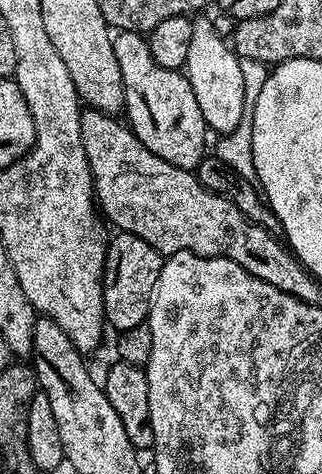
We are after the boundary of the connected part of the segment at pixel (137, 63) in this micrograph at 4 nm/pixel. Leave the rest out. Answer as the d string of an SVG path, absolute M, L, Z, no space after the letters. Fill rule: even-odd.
M118 31L113 40L116 65L120 65L124 81L124 115L130 130L144 146L156 153L156 157L164 157L164 161L185 171L194 171L207 154L208 128L196 102L196 93L192 93L192 85L182 71L156 65L149 42L139 32Z

